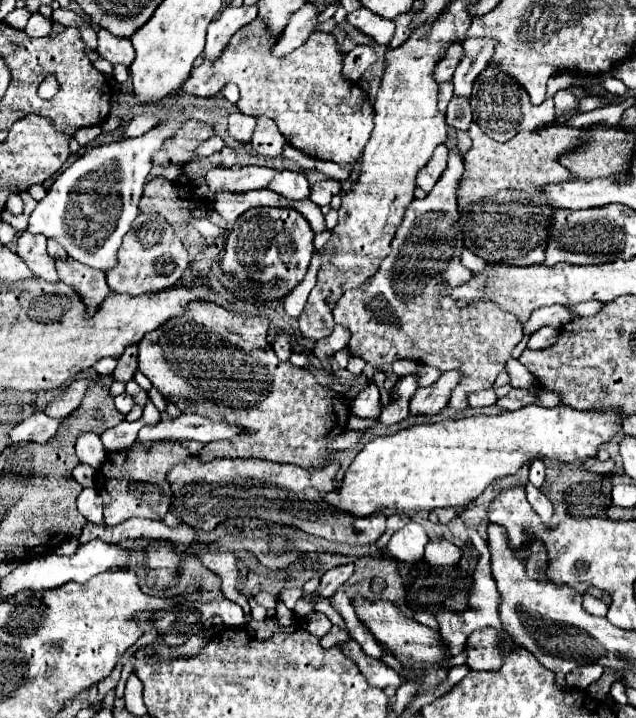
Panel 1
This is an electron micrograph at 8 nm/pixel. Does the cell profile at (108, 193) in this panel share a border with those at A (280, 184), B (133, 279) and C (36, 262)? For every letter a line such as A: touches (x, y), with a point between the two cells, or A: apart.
A: apart
B: touches (121, 242)
C: touches (36, 233)

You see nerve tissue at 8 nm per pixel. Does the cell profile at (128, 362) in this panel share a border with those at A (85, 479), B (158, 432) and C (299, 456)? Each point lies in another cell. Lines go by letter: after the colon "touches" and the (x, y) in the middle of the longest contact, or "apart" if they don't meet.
A: apart
B: apart
C: touches (137, 357)

